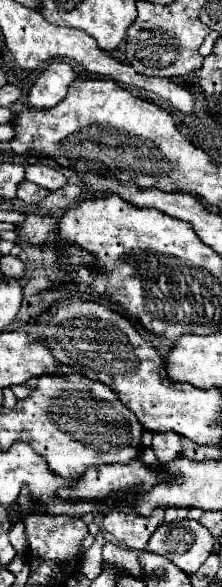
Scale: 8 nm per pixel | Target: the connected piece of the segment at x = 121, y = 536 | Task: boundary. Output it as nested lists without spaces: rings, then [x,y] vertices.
[[[113,507],[103,517],[103,529],[129,549],[143,551],[153,531],[163,523],[163,513],[165,509],[157,507],[149,517],[143,517],[139,513],[125,513],[119,507]]]

